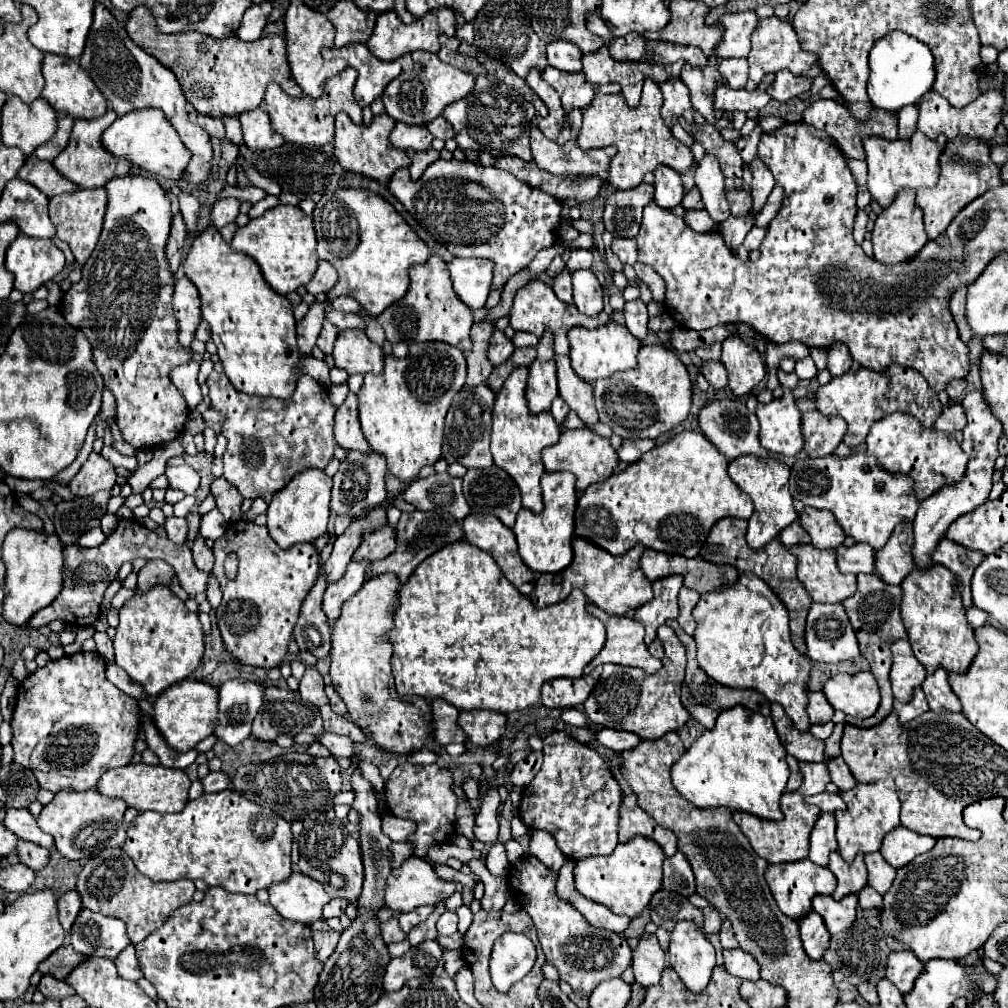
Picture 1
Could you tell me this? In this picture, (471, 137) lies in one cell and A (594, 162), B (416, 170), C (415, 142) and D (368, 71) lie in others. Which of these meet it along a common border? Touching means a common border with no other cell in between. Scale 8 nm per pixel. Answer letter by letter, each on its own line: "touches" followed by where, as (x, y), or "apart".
A: touches (529, 143)
B: apart
C: apart
D: apart

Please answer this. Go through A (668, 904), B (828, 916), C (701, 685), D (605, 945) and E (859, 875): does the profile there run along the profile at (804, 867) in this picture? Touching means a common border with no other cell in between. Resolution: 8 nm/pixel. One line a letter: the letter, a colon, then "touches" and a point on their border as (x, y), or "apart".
A: apart
B: touches (816, 895)
C: apart
D: apart
E: touches (834, 876)

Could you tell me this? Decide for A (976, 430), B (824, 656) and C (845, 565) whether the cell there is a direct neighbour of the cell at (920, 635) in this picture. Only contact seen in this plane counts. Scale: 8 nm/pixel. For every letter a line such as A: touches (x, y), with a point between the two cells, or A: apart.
A: touches (923, 569)
B: apart
C: apart

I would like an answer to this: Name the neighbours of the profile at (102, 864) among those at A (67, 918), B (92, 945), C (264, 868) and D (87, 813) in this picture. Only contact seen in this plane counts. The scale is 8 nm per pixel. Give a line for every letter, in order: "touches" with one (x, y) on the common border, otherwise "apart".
A: touches (80, 898)
B: touches (113, 917)
C: touches (148, 876)
D: touches (102, 851)

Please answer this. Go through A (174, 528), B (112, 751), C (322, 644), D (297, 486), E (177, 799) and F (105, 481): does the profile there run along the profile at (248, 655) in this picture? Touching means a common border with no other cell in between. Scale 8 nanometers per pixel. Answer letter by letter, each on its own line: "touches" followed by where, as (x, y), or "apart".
A: apart
B: apart
C: touches (302, 603)
D: touches (281, 546)
E: apart
F: apart

